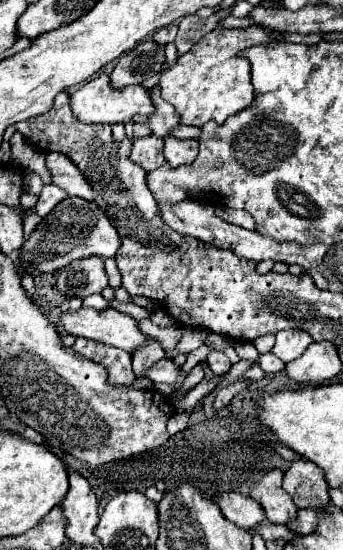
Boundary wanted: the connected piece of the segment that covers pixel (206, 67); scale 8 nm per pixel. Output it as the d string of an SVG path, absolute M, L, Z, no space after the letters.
M263 26L249 28L215 28L205 34L187 54L181 54L169 70L163 70L159 86L161 96L171 102L181 116L181 124L203 126L207 120L215 120L223 124L229 116L249 108L255 100L253 84L251 84L251 66L249 60L239 56L241 50L247 50L255 44L271 44L279 40L275 32Z

